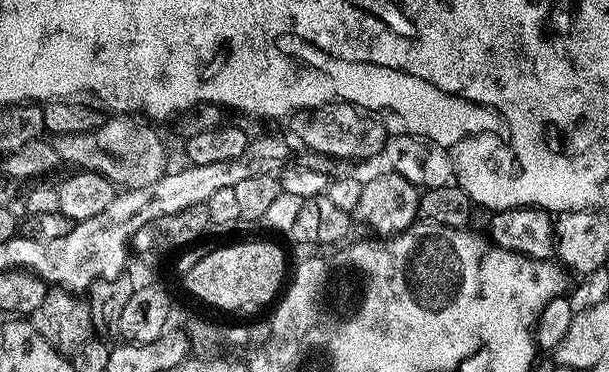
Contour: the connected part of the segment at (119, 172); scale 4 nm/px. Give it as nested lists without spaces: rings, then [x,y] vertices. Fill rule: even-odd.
[[[113,114],[105,119],[103,126],[95,130],[87,130],[83,134],[65,134],[63,136],[52,137],[51,143],[55,150],[59,150],[62,161],[66,165],[82,172],[94,172],[103,174],[114,186],[121,190],[131,188],[146,188],[153,182],[159,182],[161,176],[165,175],[167,165],[165,165],[165,144],[161,141],[161,136],[149,122],[142,122],[129,114]]]

